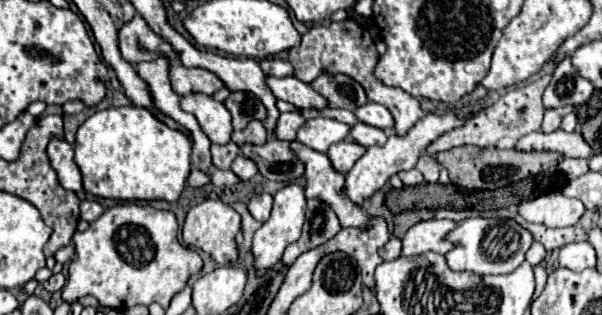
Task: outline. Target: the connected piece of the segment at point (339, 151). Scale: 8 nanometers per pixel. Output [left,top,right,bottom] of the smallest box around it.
[327,140,365,176]

